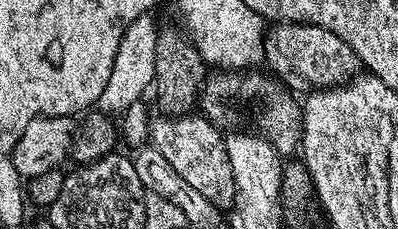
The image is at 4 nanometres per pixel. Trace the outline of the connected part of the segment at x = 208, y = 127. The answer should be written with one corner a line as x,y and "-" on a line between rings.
159,115
150,122
150,148
156,149
189,187
201,191
201,195
216,207
230,206
236,198
225,137
219,133
222,133
220,126
202,115

